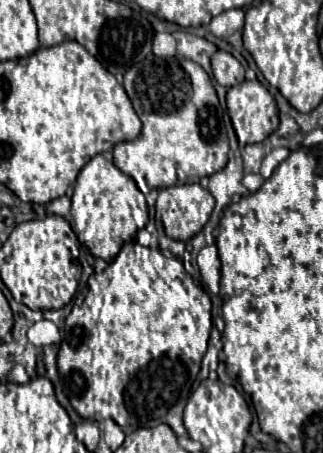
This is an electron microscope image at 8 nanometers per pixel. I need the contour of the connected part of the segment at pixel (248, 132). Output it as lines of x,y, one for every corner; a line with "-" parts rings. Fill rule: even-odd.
260,81
230,87
226,105
240,147
264,141
278,127
278,107

